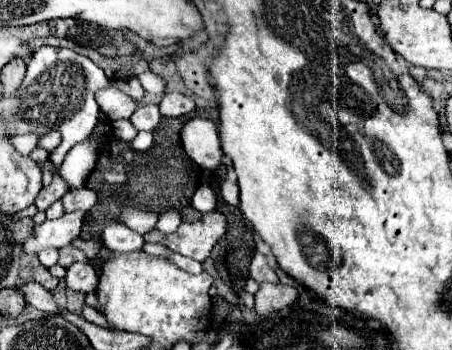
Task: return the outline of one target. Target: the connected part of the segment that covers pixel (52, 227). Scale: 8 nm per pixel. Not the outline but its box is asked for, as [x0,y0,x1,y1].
[25,211,85,253]

